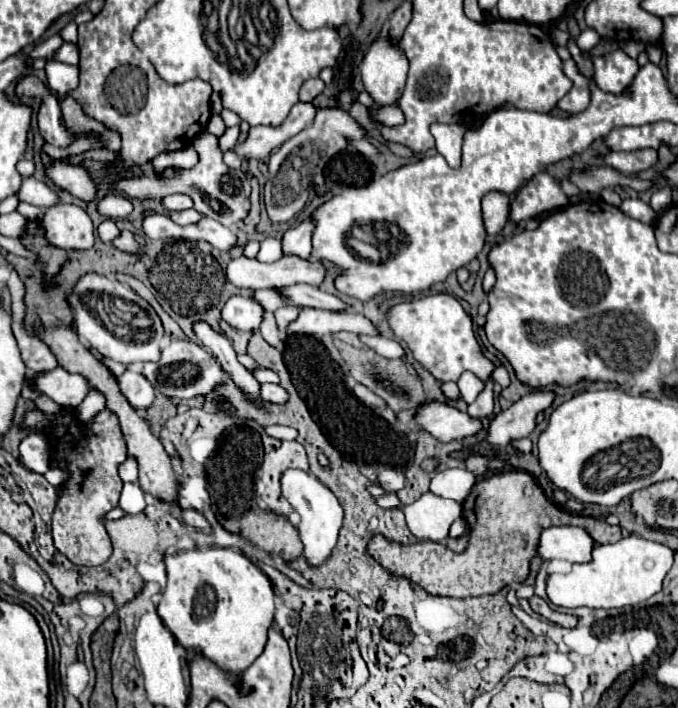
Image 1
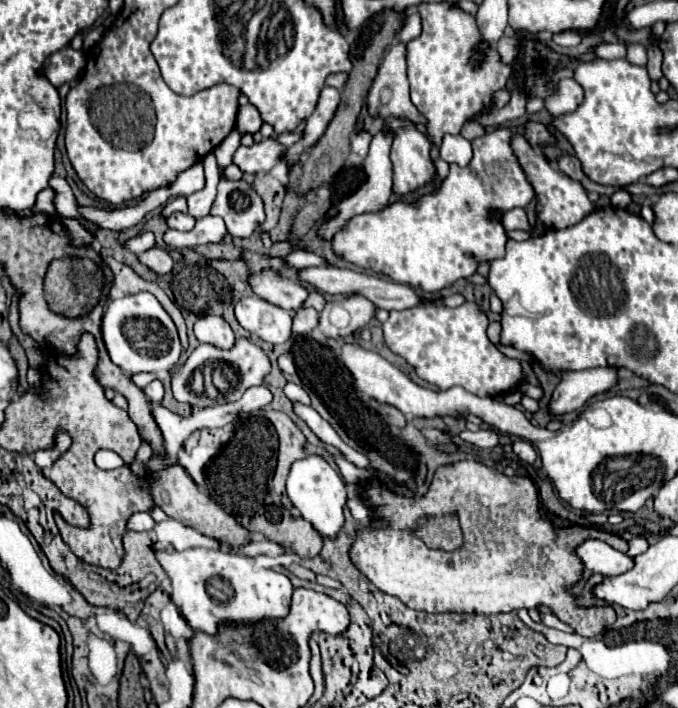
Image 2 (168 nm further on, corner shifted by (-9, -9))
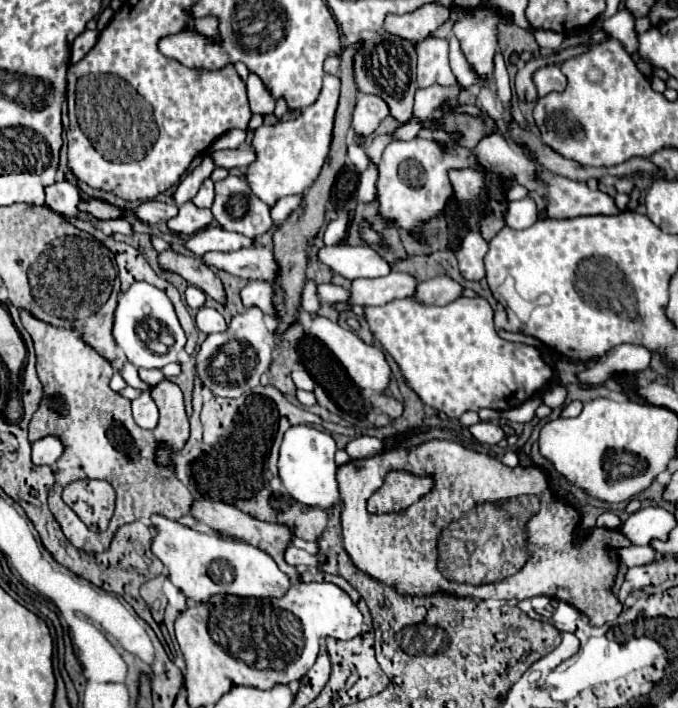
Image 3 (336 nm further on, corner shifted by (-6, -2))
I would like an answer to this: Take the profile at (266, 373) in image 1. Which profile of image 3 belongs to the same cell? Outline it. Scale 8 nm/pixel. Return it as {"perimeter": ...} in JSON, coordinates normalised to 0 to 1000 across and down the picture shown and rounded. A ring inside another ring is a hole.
{"perimeter":[[[527,617],[512,626],[509,637],[521,651],[524,648],[544,648],[544,645],[559,643],[565,637],[565,623],[553,620],[553,617]]]}

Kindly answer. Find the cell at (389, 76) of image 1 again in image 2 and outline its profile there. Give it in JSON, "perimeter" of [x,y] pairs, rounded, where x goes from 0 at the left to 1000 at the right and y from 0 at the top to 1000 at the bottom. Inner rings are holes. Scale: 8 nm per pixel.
{"perimeter":[[[572,169],[572,184],[584,186],[578,201],[578,232],[581,232],[581,274],[596,280],[617,266],[634,260],[643,249],[640,226],[634,223],[634,198],[614,184],[602,169]]]}

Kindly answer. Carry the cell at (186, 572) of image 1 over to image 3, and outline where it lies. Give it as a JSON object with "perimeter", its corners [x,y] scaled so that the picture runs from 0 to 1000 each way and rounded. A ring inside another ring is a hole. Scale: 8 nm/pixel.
{"perimeter":[[[223,727],[223,739],[232,744],[223,778],[246,801],[249,818],[270,840],[288,852],[305,852],[314,840],[350,840],[350,843],[417,843],[429,826],[426,815],[412,806],[409,795],[385,775],[361,764],[338,764],[326,758],[308,758],[279,744],[261,742],[237,727]],[[320,790],[320,809],[311,809],[311,798]]]}

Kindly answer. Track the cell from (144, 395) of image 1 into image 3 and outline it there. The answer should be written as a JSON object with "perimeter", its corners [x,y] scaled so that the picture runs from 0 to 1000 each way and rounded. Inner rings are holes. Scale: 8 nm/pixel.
{"perimeter":[[[205,521],[205,532],[217,541],[217,544],[232,544],[240,535],[240,527],[235,521]]]}

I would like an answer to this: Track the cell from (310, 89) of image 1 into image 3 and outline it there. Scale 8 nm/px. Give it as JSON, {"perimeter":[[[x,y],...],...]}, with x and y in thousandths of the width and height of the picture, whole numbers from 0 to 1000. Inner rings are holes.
{"perimeter":[[[479,106],[471,140],[462,148],[450,151],[441,165],[412,171],[403,179],[388,177],[376,185],[370,205],[379,216],[379,227],[367,233],[361,253],[370,261],[373,273],[397,292],[403,292],[412,278],[444,275],[468,253],[468,244],[473,242],[485,216],[497,143],[500,143],[500,109]]]}

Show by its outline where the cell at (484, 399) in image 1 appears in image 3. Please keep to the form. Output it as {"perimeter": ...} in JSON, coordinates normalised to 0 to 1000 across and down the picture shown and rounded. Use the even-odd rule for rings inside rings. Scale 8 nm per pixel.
{"perimeter":[[[813,547],[801,555],[801,569],[810,572],[813,578],[830,572],[830,566],[833,566],[833,549],[830,547]]]}

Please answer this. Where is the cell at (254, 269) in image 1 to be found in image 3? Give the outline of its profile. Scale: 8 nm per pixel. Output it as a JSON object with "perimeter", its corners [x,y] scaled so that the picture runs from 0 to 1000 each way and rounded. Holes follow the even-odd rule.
{"perimeter":[[[642,391],[636,397],[624,397],[615,403],[612,414],[606,417],[621,431],[659,431],[680,417],[680,403],[671,400],[665,391]]]}

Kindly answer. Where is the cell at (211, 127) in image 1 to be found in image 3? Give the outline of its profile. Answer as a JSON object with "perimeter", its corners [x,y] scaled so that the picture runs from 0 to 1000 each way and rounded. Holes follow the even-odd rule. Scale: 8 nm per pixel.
{"perimeter":[[[353,208],[353,210],[335,210],[335,213],[320,213],[314,216],[314,225],[320,233],[329,233],[329,236],[353,236],[353,239],[364,239],[376,225],[376,210],[370,208]]]}

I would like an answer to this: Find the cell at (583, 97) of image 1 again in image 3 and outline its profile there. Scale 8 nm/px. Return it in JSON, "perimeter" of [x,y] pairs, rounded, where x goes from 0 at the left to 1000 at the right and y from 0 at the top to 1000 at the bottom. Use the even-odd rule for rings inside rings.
{"perimeter":[[[810,92],[810,95],[795,97],[786,106],[786,114],[789,114],[795,137],[804,137],[813,129],[827,131],[833,126],[833,120],[836,120],[836,109],[827,103],[827,97],[822,92]]]}

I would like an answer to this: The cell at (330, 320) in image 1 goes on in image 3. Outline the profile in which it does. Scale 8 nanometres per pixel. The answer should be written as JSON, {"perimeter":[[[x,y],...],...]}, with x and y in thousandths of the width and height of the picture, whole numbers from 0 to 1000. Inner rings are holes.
{"perimeter":[[[574,386],[556,394],[521,394],[515,405],[515,422],[506,428],[491,428],[494,439],[515,439],[521,431],[568,431],[580,422],[597,422],[609,414],[615,397],[597,386]]]}

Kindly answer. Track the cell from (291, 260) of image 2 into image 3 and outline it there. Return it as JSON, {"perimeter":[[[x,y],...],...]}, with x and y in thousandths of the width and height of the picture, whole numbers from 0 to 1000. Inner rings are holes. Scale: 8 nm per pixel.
{"perimeter":[[[509,343],[500,346],[479,346],[468,355],[468,363],[476,374],[488,377],[494,386],[506,388],[509,394],[527,394],[527,391],[565,391],[571,388],[574,371],[559,363],[553,352],[544,346],[515,349]]]}

